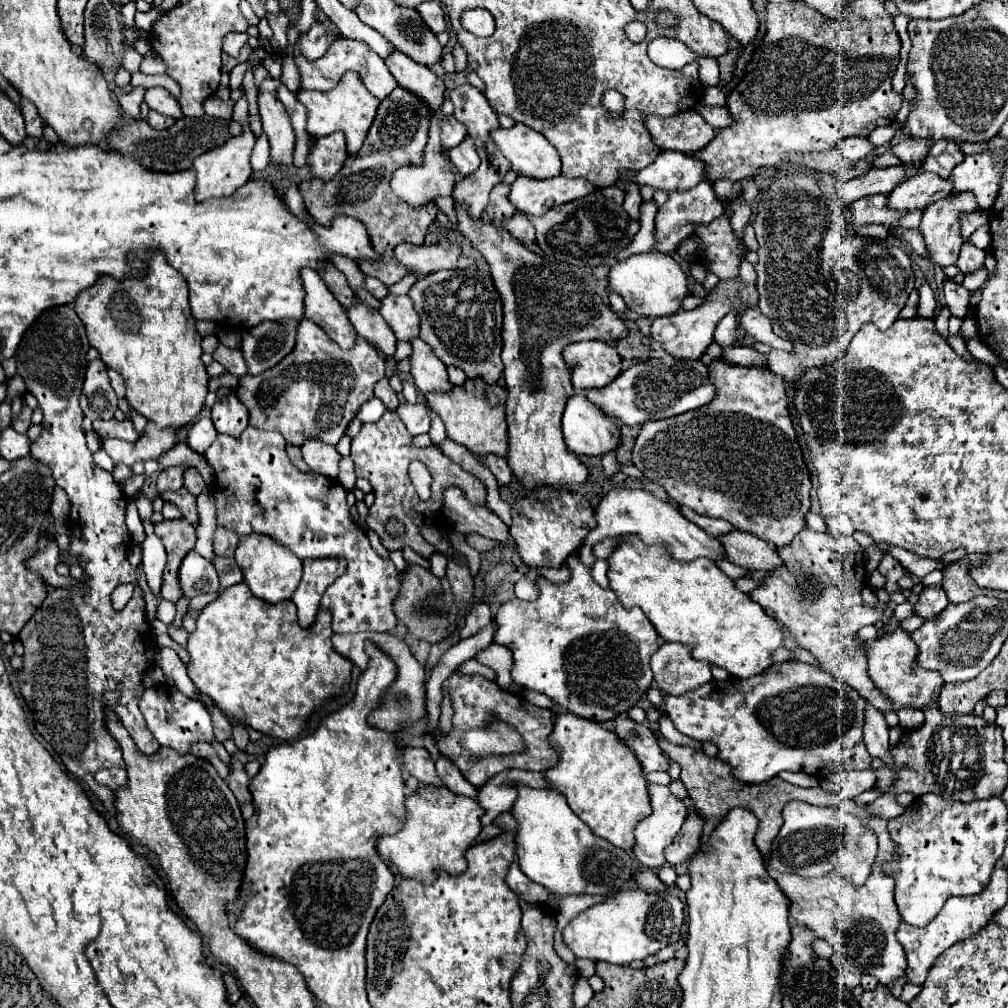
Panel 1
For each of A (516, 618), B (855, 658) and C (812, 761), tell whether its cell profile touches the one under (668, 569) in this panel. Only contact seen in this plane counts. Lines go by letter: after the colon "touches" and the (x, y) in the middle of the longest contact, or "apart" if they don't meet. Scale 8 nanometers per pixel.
A: touches (638, 608)
B: touches (756, 602)
C: touches (752, 676)

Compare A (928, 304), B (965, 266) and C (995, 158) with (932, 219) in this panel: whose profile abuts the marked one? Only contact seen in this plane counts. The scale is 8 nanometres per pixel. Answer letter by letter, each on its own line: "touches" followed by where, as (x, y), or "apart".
A: apart
B: touches (959, 252)
C: touches (973, 197)

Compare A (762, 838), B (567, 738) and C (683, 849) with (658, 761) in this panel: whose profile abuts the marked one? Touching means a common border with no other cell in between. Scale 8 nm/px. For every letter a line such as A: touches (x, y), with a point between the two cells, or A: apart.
A: touches (660, 746)
B: touches (631, 749)
C: apart

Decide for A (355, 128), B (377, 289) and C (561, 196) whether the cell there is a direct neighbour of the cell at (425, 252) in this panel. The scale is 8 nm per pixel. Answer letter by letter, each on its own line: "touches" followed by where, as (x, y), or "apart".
A: apart
B: apart
C: apart

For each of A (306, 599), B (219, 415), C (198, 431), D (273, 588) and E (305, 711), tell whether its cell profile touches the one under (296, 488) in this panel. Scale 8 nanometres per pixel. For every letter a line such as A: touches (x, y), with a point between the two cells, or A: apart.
A: touches (336, 578)
B: touches (232, 435)
C: touches (211, 444)
D: touches (275, 541)
E: touches (330, 617)

